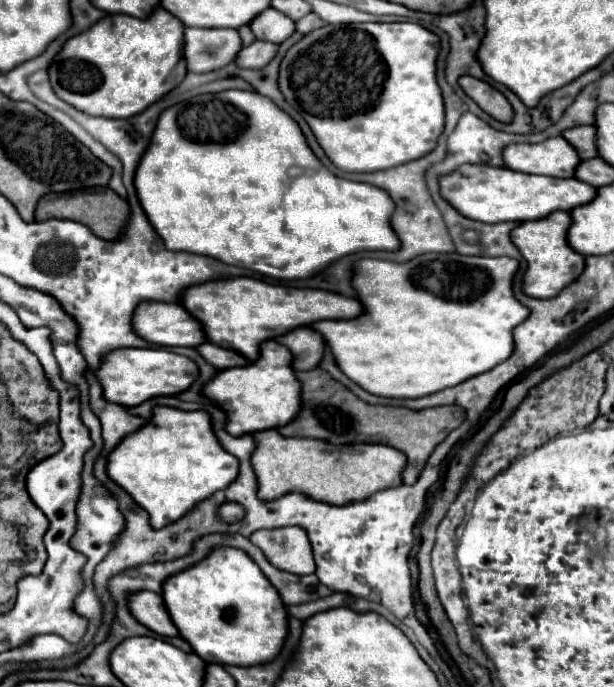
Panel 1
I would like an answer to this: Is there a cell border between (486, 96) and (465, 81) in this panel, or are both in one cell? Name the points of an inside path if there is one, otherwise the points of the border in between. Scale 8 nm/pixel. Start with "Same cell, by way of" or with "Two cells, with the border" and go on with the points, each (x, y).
Same cell, by way of (474, 93)

